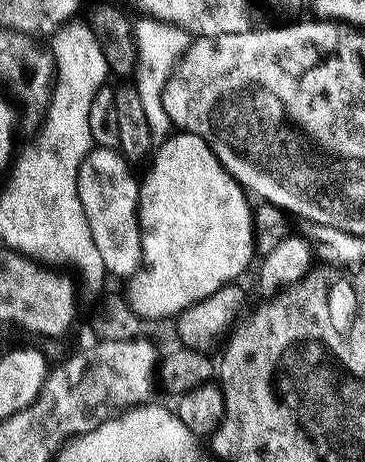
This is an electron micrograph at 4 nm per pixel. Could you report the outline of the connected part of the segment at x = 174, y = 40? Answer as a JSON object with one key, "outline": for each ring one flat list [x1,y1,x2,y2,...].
{"outline":[[146,16,138,17,133,25,133,42,136,46,136,64,133,67,133,85,142,99,143,112,146,115,148,130,151,131,152,142,159,146,168,139,173,130,170,115,163,108,162,90,167,78,173,72,178,57,185,52,191,43,189,34,179,27,161,23,157,19]]}

